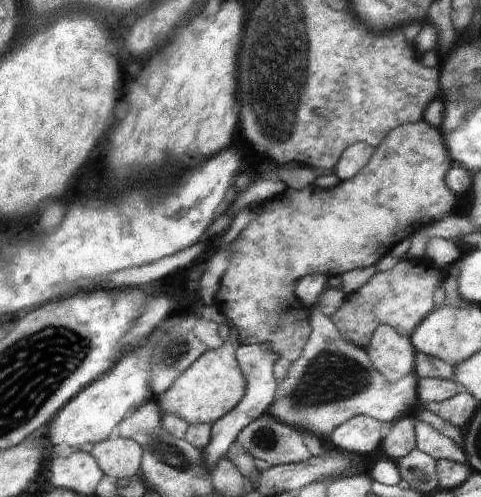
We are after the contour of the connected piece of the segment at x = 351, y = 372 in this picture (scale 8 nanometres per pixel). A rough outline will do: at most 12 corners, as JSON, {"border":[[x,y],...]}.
{"border":[[319,306],[307,352],[268,414],[322,437],[357,415],[420,405],[416,374],[391,383]]}

